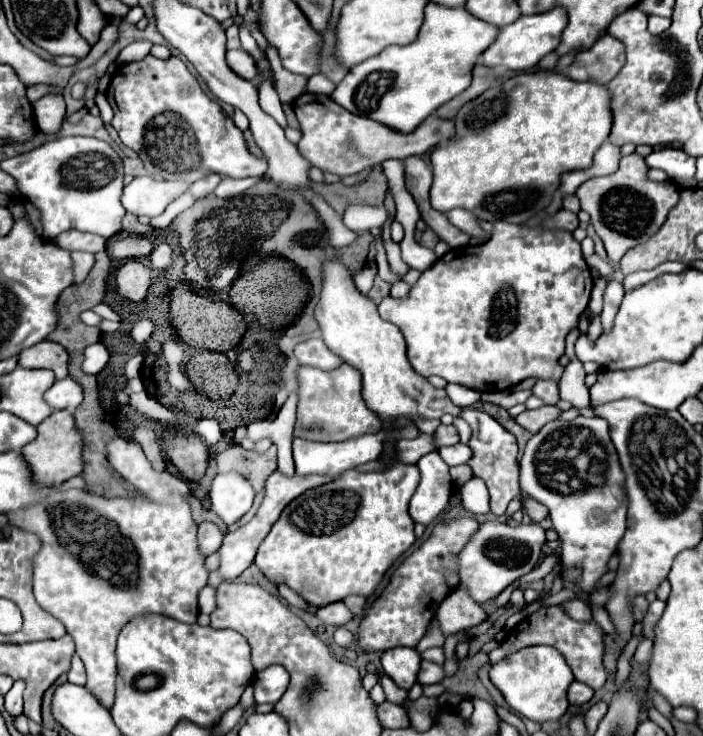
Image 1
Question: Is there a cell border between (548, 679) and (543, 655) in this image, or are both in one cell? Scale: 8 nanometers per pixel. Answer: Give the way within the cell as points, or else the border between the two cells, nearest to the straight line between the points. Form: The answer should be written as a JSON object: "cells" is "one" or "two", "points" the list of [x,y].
{"cells":"one","points":[[541,667]]}

